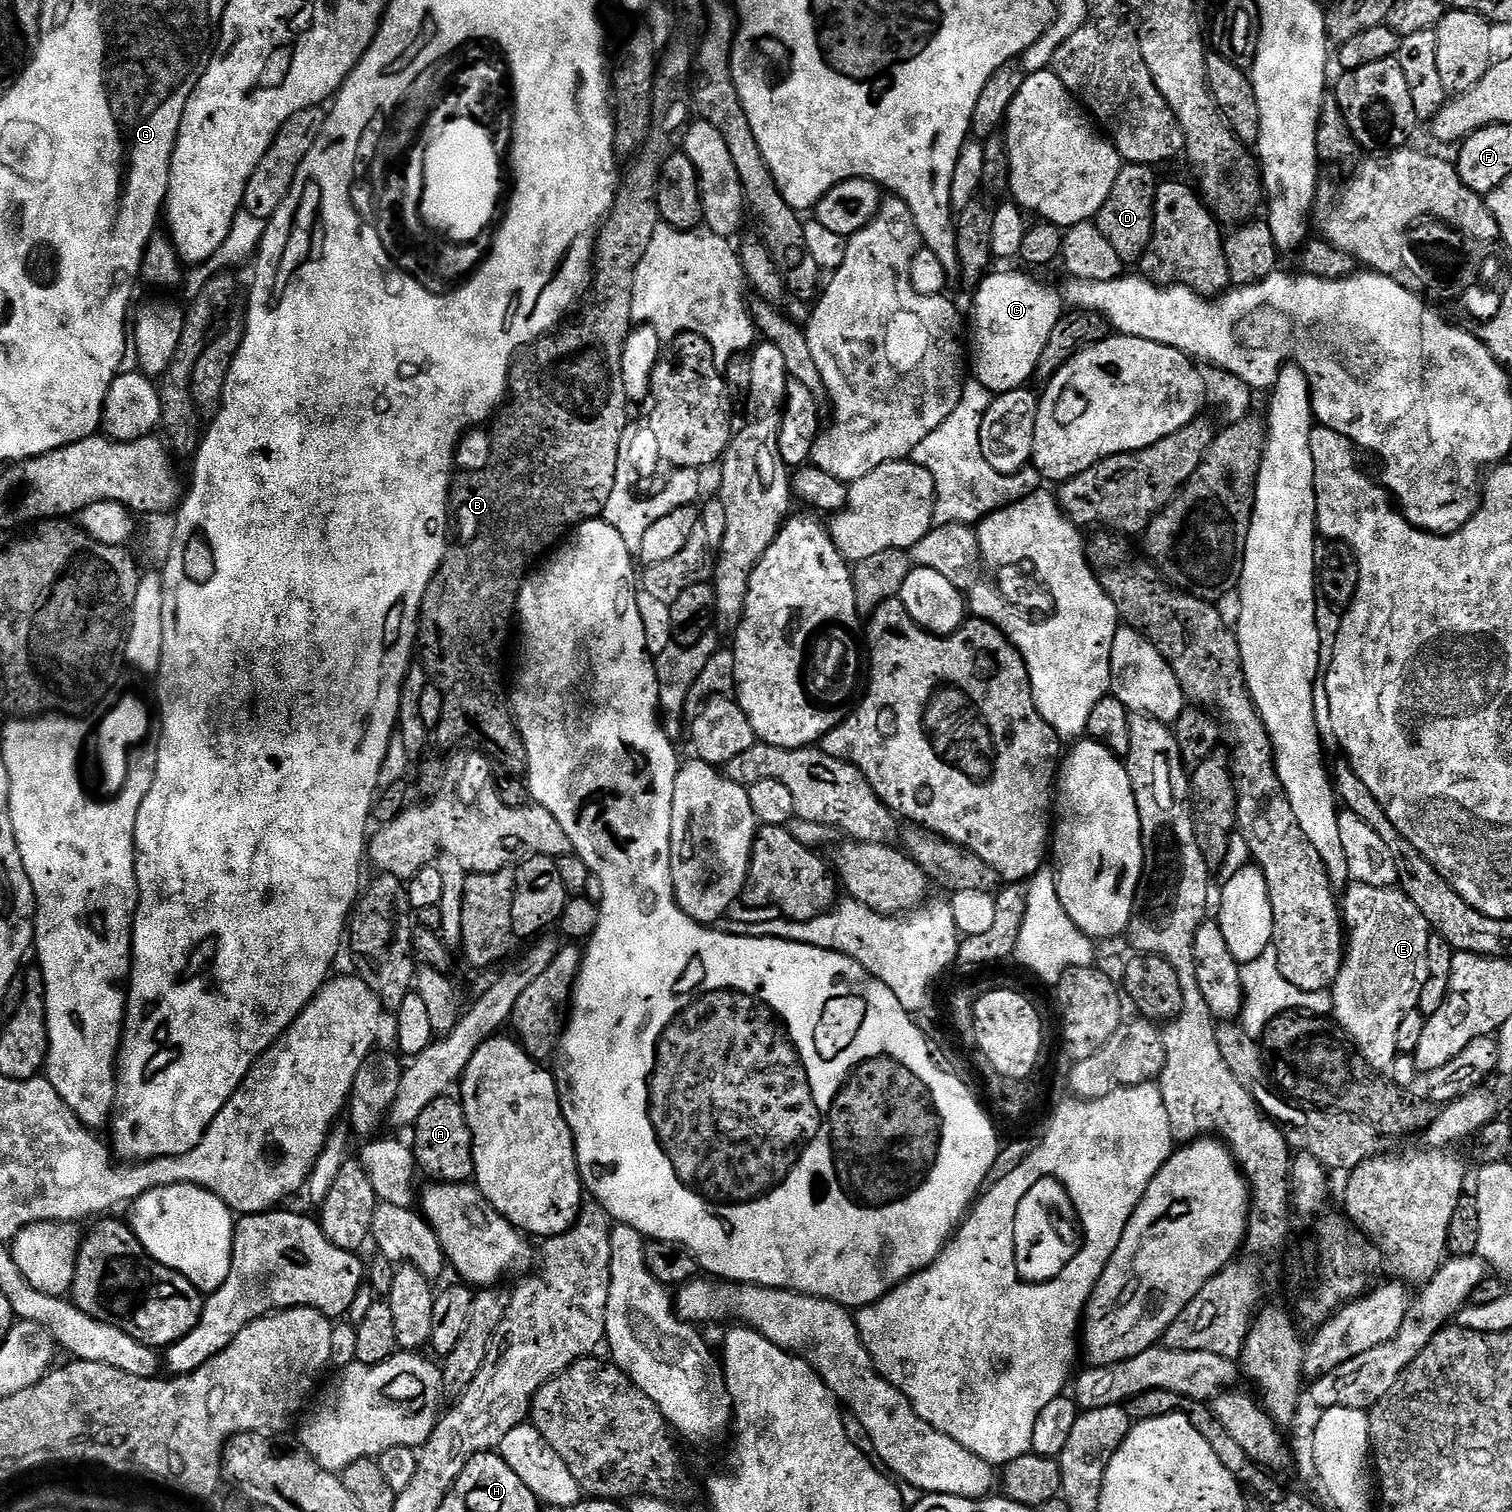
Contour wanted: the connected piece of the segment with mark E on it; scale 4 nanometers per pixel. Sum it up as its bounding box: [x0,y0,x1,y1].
[1330,883,1430,1074]

